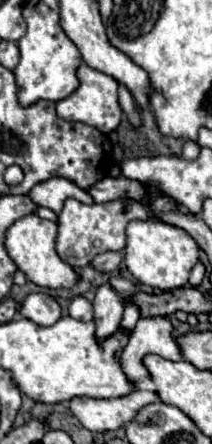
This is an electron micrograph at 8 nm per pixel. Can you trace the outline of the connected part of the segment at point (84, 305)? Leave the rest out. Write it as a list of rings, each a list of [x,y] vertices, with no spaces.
[[[78,295],[76,299],[72,299],[68,311],[74,319],[80,319],[80,321],[90,321],[92,319],[92,303],[84,295]]]

